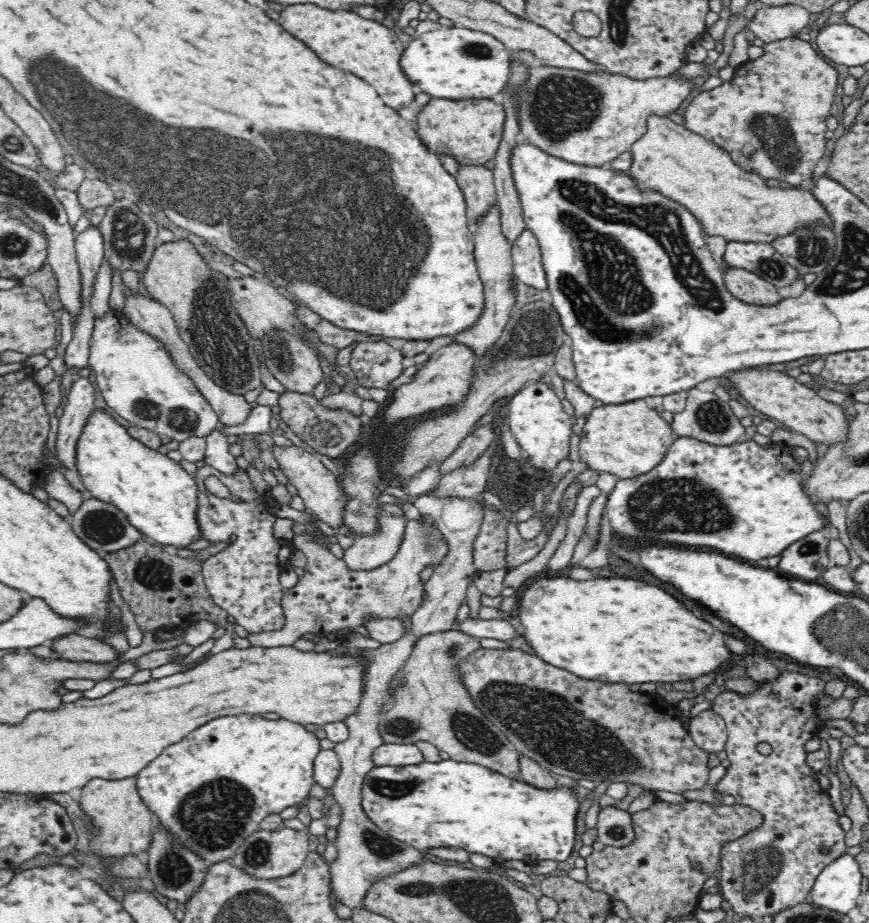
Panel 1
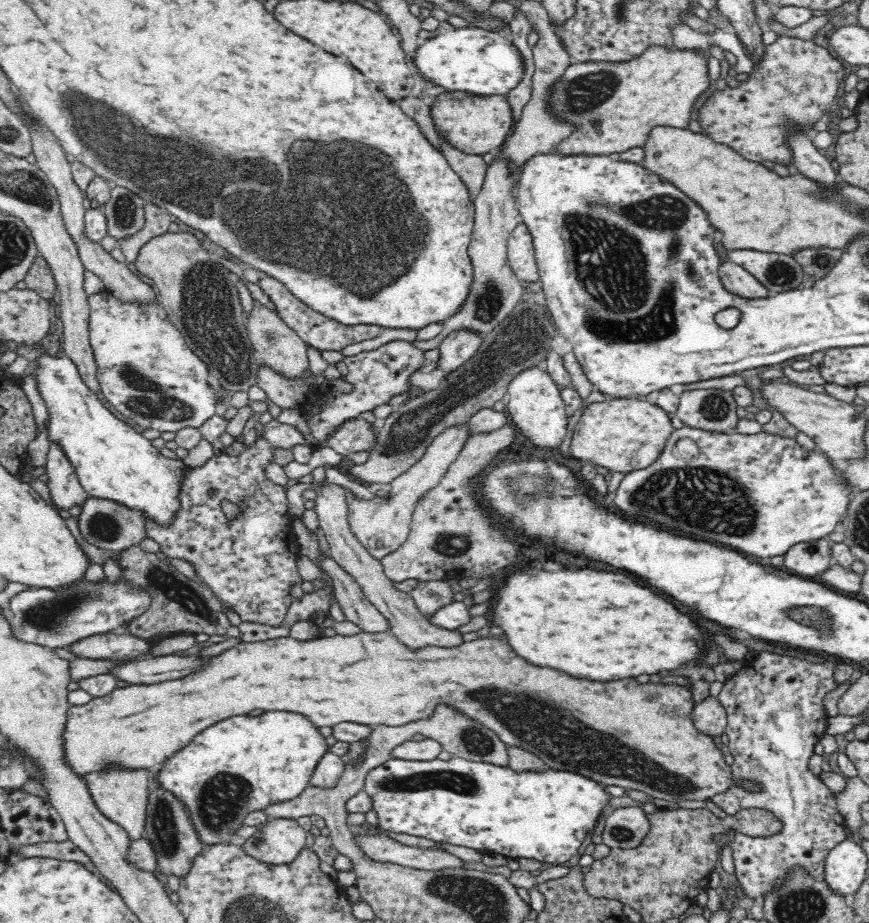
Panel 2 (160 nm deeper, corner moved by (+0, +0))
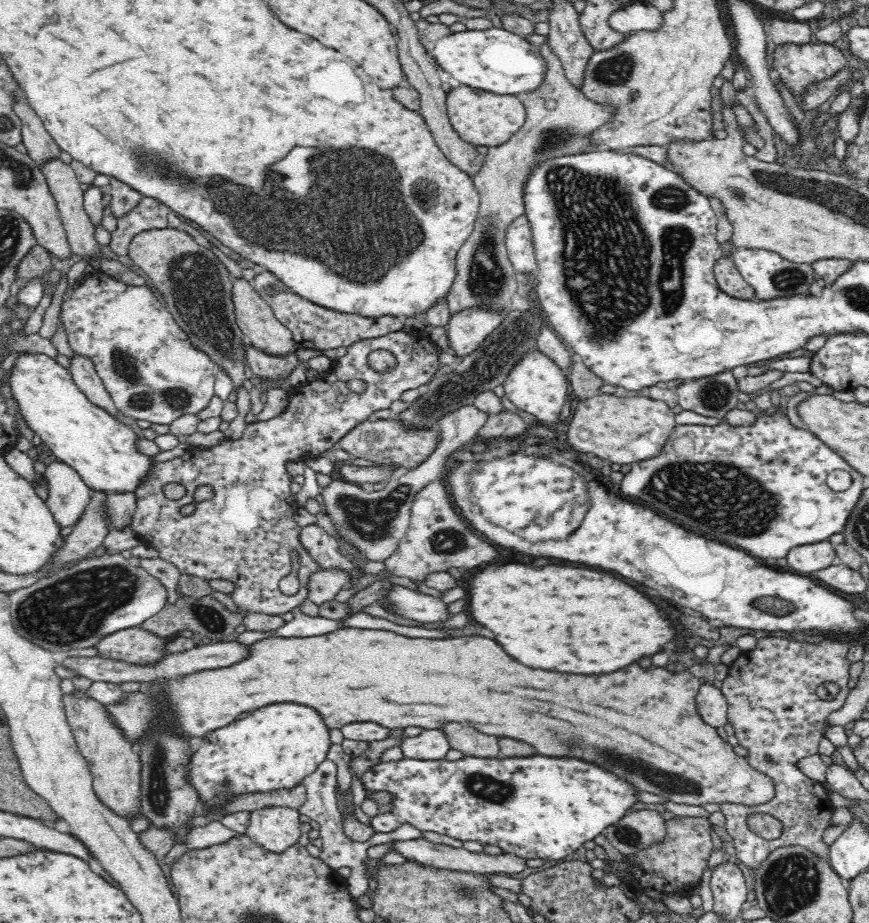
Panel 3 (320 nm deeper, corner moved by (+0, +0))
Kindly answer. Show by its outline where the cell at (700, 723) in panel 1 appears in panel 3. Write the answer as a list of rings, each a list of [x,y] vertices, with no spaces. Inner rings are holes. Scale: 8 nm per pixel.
[[[701,684],[695,700],[700,716],[706,724],[718,728],[729,722],[728,704],[721,689],[713,684]]]

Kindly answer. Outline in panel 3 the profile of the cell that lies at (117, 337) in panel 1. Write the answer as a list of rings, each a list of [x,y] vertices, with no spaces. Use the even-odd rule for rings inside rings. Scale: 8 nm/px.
[[[94,270],[88,274],[84,273],[84,278],[80,281],[77,288],[72,288],[72,290],[67,289],[63,296],[61,296],[62,303],[60,306],[59,320],[60,324],[64,327],[68,343],[70,348],[75,352],[76,355],[80,357],[86,357],[92,361],[92,366],[96,369],[96,372],[101,376],[102,382],[106,387],[106,390],[110,393],[116,408],[125,414],[126,416],[131,416],[133,419],[137,420],[146,420],[154,424],[167,424],[170,425],[174,423],[174,420],[177,420],[183,414],[198,414],[202,408],[208,406],[210,398],[215,394],[215,371],[217,370],[217,364],[202,350],[198,350],[189,339],[188,334],[186,334],[176,322],[176,319],[173,317],[173,314],[170,314],[170,311],[162,306],[160,300],[152,290],[146,286],[132,286],[128,285],[114,277],[110,277],[105,272],[101,270]]]

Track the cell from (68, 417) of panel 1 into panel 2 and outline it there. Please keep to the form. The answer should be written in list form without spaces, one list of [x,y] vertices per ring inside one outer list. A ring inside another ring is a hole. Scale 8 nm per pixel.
[[[54,443],[47,453],[45,468],[50,504],[56,510],[68,511],[74,506],[82,506],[89,494],[81,485],[77,472],[64,451]]]

